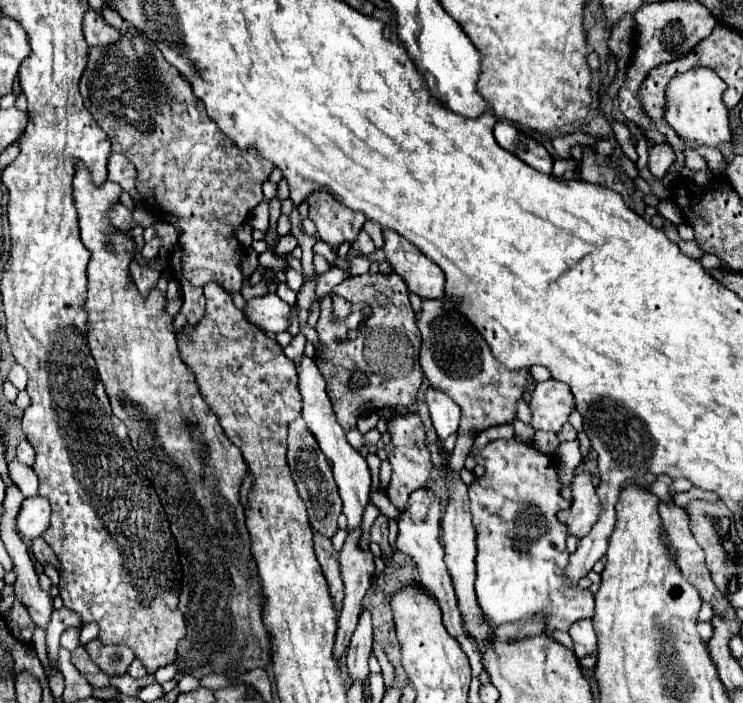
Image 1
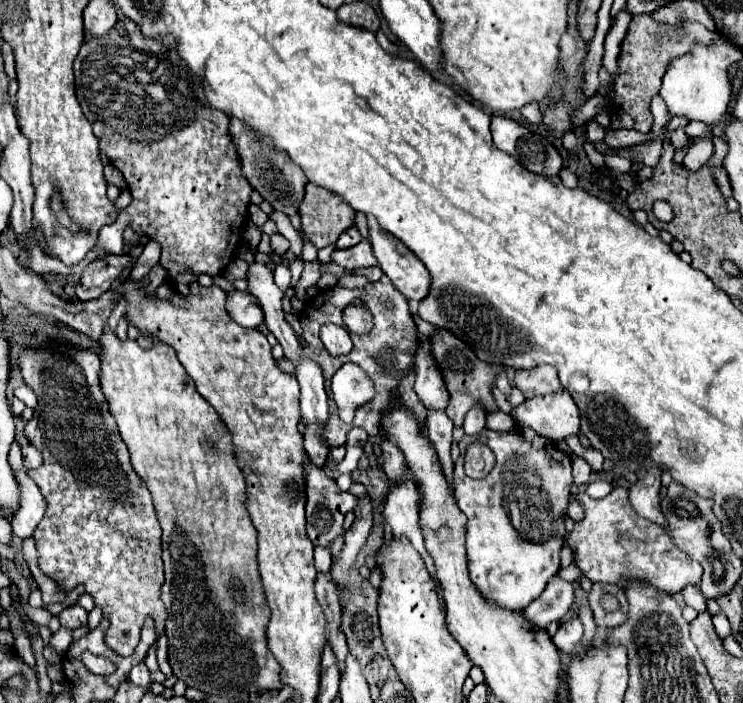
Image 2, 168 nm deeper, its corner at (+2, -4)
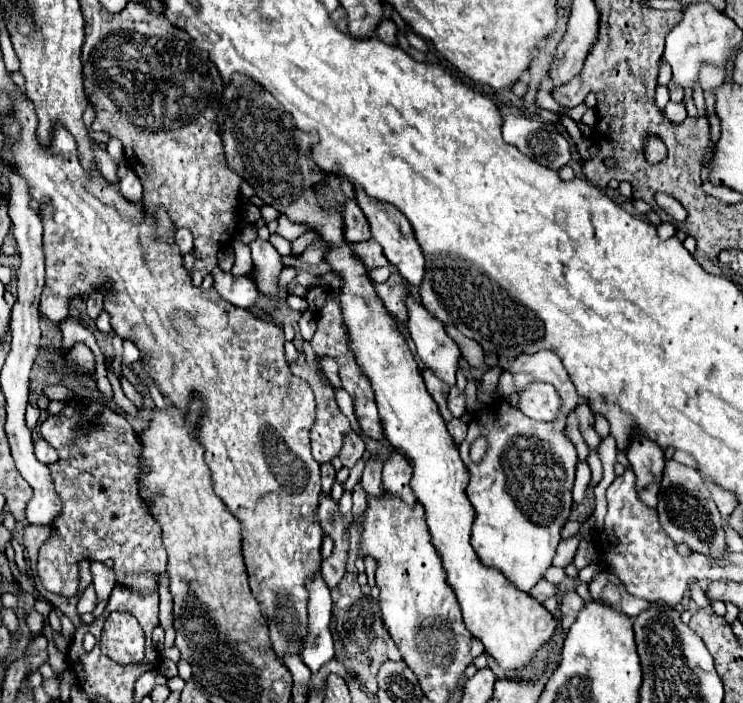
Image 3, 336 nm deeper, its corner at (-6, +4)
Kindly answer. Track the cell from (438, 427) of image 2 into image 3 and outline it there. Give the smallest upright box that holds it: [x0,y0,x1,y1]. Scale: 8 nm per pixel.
[422,368,454,424]

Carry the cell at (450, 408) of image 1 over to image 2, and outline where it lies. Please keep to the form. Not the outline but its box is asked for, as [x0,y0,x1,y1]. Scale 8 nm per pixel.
[414,340,448,410]

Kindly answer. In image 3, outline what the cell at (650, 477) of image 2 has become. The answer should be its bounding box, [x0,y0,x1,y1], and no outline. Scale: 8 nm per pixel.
[626,440,664,492]

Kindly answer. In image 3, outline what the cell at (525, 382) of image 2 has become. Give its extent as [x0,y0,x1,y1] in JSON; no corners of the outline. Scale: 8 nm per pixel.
[460,350,580,592]

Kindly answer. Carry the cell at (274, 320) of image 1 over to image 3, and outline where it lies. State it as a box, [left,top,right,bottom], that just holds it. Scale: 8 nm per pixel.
[214,268,258,308]

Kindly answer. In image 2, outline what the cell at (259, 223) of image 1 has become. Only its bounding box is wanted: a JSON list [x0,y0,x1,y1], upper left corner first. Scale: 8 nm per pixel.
[274,266,290,292]

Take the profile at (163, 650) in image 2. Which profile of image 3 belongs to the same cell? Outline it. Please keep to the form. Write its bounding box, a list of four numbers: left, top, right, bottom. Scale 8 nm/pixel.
[158,574,172,630]

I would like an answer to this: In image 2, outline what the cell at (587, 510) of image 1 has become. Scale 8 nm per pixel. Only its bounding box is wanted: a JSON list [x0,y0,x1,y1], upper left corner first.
[568,486,702,596]

